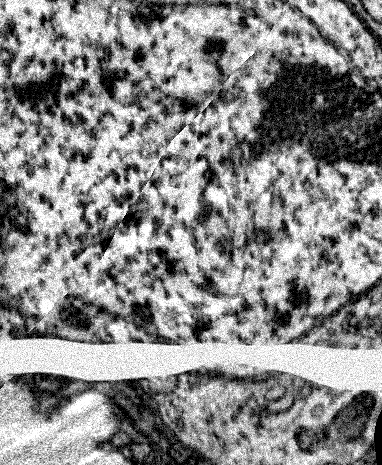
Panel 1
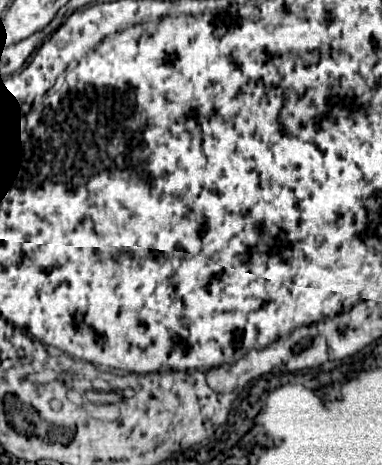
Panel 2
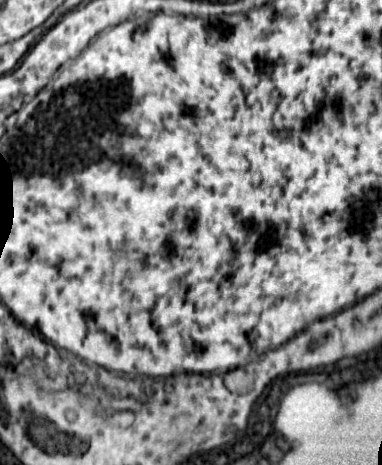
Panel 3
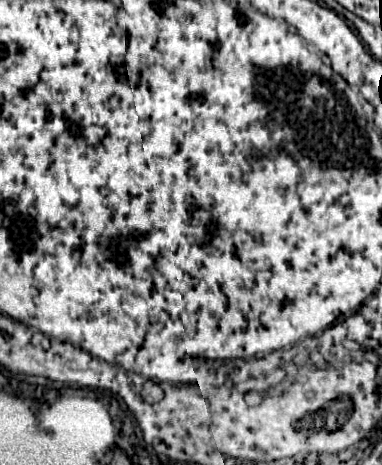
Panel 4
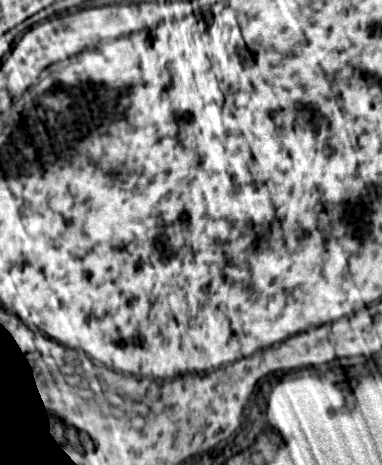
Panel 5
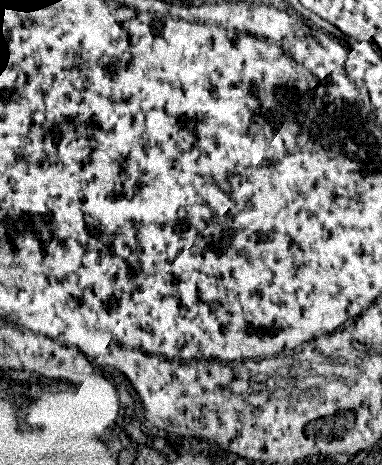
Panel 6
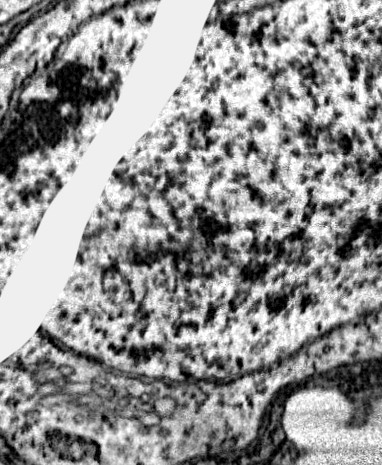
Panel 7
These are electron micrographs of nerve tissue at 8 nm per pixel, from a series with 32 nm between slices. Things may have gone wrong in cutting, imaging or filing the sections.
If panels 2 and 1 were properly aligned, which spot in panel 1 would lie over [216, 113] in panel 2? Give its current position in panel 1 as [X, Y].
[164, 107]

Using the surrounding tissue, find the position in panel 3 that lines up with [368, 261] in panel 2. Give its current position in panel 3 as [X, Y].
[354, 251]

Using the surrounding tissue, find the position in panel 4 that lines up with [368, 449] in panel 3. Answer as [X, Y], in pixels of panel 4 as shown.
[19, 460]

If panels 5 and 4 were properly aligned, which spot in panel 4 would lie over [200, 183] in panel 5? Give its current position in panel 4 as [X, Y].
[176, 165]

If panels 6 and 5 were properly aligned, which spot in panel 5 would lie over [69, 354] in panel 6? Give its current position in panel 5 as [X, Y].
[299, 341]

